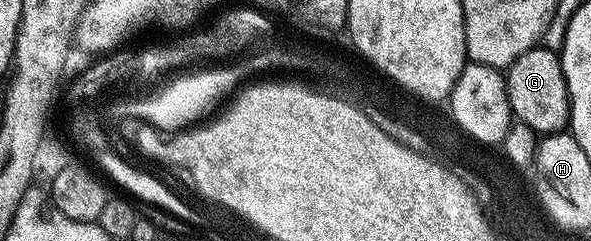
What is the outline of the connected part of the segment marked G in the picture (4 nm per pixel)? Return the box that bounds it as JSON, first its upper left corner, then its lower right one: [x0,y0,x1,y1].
[504,48,570,136]

